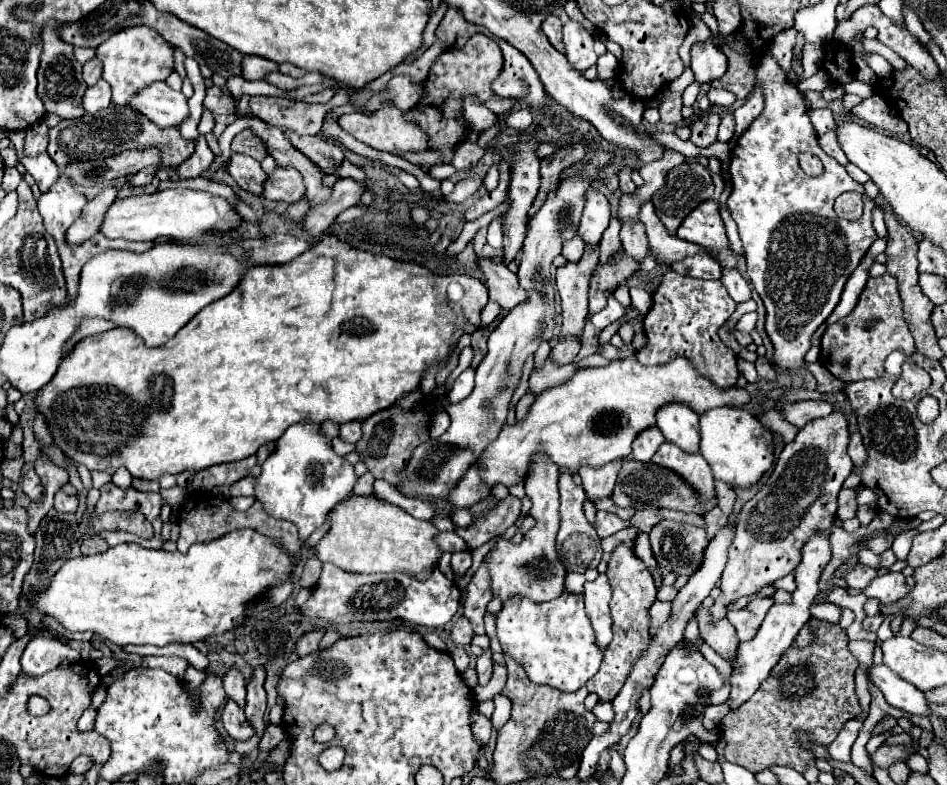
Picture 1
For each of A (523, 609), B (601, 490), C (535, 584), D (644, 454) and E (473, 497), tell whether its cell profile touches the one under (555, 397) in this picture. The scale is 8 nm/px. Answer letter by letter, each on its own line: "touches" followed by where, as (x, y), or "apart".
A: apart
B: touches (601, 466)
C: touches (548, 458)
D: touches (637, 436)
E: touches (479, 477)

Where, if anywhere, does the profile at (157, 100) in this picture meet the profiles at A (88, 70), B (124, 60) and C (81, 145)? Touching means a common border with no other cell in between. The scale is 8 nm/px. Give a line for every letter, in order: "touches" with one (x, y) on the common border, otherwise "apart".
A: apart
B: touches (143, 88)
C: touches (150, 119)

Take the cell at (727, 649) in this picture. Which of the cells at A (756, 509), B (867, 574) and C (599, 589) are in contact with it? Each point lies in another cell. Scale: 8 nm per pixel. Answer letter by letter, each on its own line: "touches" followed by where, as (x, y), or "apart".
A: touches (710, 617)
B: apart
C: apart

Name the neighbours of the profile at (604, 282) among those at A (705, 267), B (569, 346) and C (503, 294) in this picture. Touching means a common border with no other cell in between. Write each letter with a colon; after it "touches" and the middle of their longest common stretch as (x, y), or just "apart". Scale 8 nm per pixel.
A: apart
B: apart
C: apart

